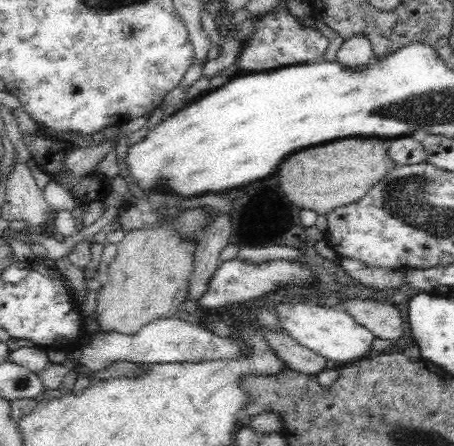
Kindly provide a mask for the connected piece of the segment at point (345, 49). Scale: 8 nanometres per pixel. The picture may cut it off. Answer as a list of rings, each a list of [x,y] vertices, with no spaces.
[[[353,36],[343,41],[336,53],[336,61],[343,71],[359,73],[367,71],[371,64],[375,64],[375,55],[369,40],[364,36]]]

